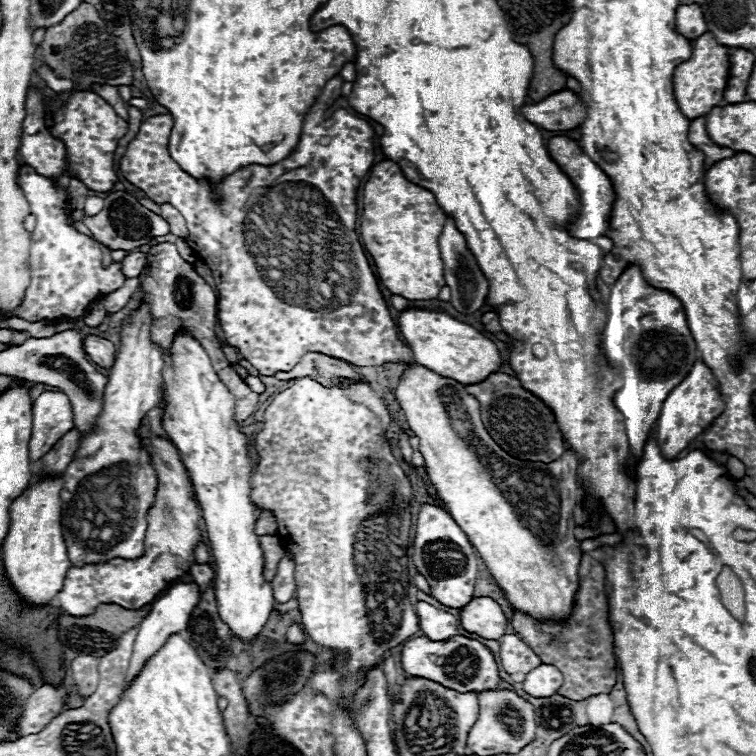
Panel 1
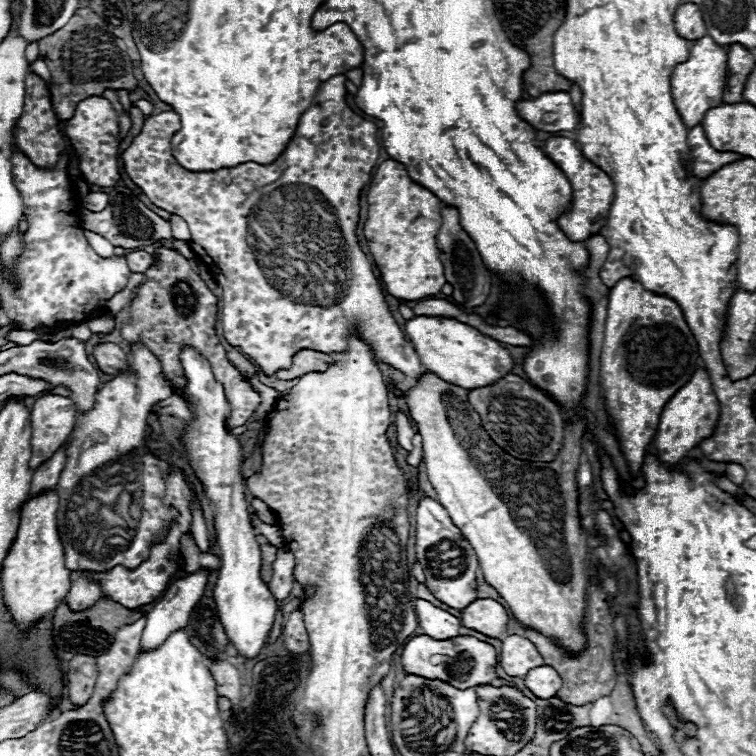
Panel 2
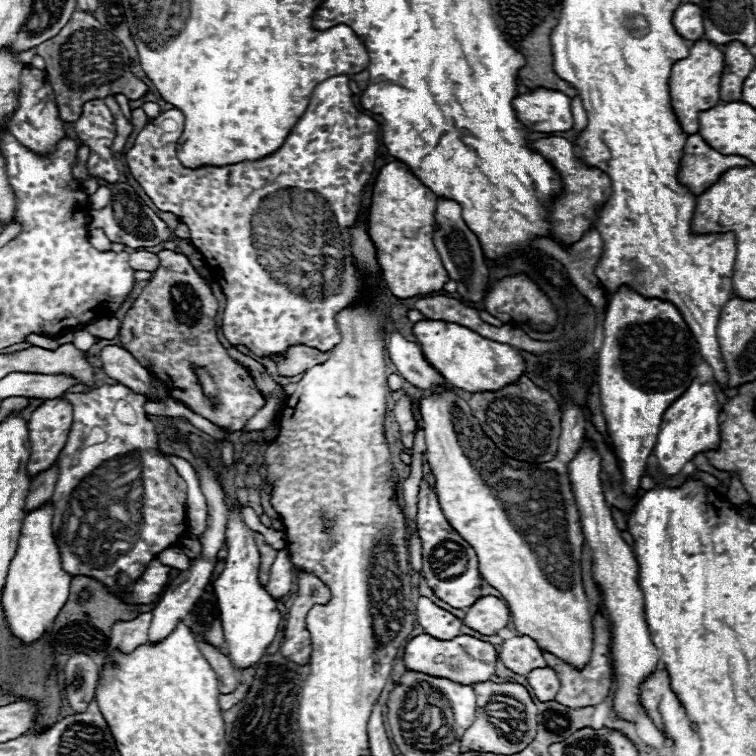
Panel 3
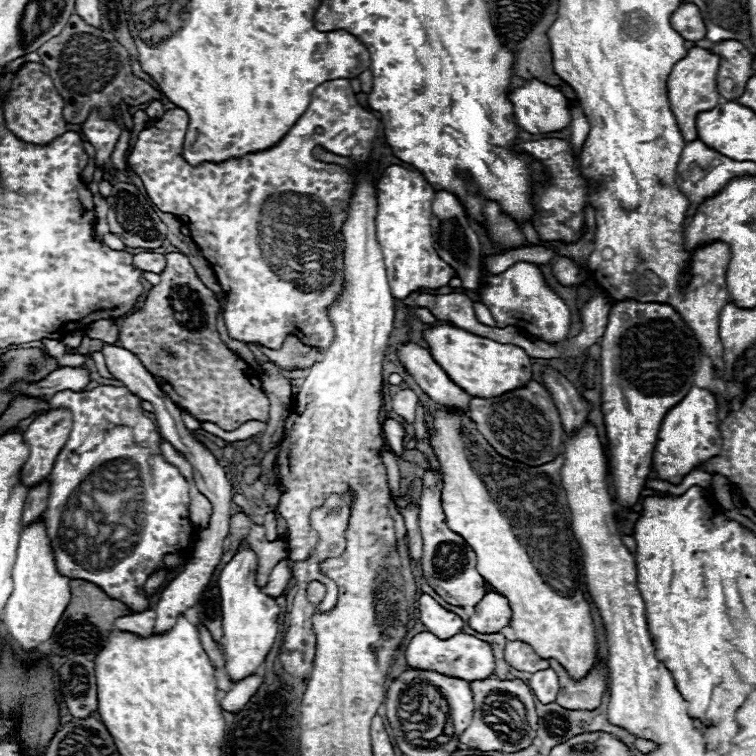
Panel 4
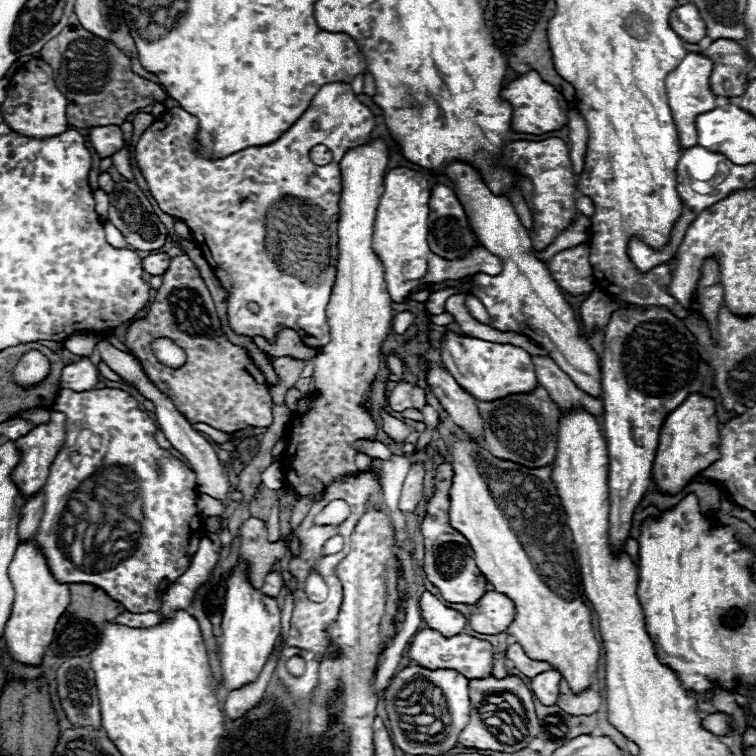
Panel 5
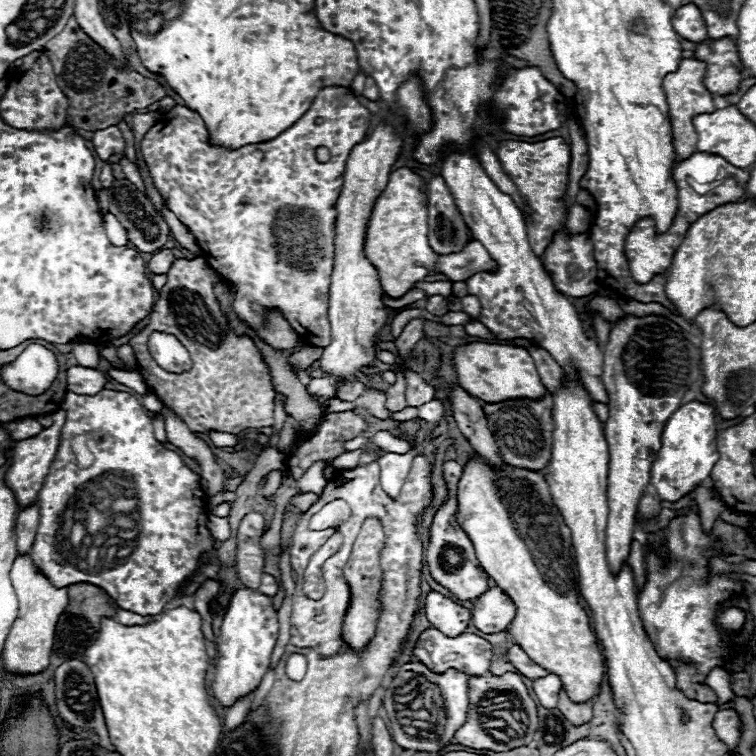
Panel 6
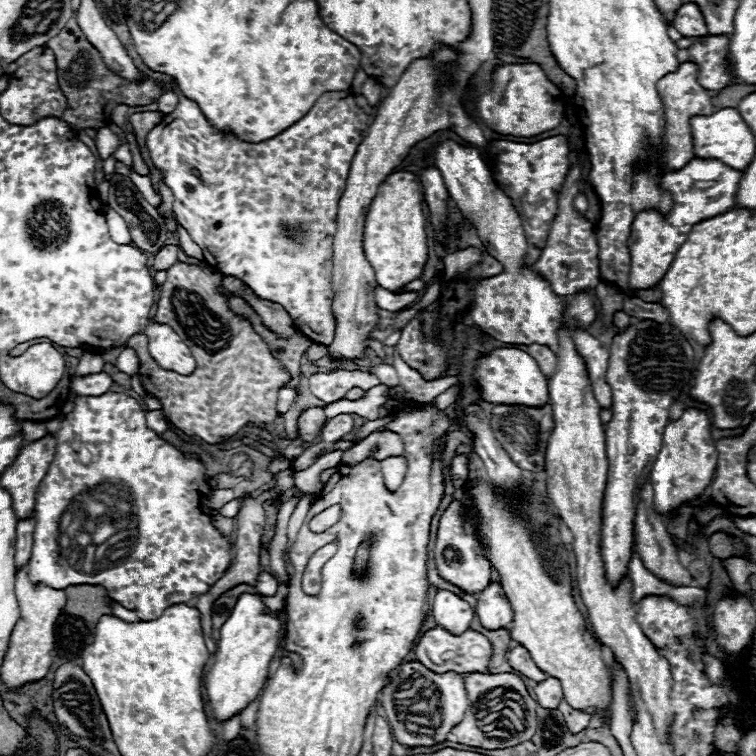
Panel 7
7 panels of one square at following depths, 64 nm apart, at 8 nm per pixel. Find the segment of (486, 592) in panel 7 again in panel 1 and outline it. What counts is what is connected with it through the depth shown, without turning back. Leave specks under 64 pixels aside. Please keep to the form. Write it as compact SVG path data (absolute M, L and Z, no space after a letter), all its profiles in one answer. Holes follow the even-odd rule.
M472 598L460 610L460 624L468 632L476 632L488 640L500 640L508 624L502 608L492 598Z

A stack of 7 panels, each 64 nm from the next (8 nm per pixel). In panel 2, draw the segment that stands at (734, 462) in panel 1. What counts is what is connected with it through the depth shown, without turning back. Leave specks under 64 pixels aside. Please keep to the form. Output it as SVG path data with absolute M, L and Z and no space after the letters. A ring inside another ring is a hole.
M729 463L727 464L725 476L734 484L742 488L742 484L745 479L745 470L739 464Z

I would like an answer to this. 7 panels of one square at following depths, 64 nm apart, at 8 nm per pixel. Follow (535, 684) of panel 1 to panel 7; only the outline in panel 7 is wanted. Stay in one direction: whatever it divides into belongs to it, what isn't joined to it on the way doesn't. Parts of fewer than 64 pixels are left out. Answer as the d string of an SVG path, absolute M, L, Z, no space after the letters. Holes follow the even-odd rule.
M546 678L544 682L540 682L534 688L534 692L536 692L536 700L542 708L558 708L558 704L562 700L562 688L556 678Z

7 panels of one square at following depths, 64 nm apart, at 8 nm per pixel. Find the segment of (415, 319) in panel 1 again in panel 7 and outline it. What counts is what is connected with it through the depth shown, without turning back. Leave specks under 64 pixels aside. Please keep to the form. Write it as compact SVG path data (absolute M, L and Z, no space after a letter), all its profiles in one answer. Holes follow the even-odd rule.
M496 348L488 352L476 370L476 380L480 384L482 398L494 404L526 404L532 408L542 408L548 404L548 380L540 372L536 360L518 348Z

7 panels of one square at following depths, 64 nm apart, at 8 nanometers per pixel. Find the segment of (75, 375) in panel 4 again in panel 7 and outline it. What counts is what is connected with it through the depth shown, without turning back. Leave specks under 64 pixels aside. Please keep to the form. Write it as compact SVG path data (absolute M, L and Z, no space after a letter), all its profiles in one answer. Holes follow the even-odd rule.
M106 372L100 374L90 374L86 378L76 378L72 376L70 380L70 390L74 390L78 396L100 396L104 392L110 390L112 386L112 378Z

